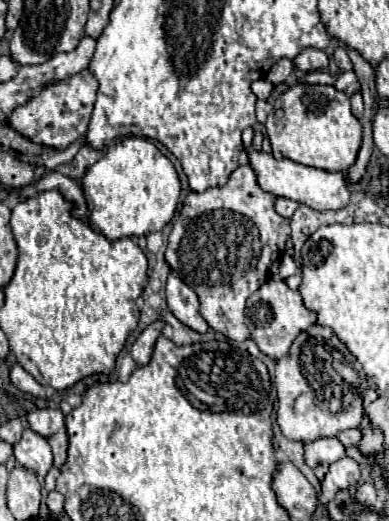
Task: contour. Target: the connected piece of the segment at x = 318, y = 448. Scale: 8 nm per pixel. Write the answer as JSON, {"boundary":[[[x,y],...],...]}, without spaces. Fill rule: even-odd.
{"boundary":[[[325,437],[317,439],[305,445],[305,461],[309,467],[315,465],[331,465],[345,457],[345,447],[337,437]]]}

